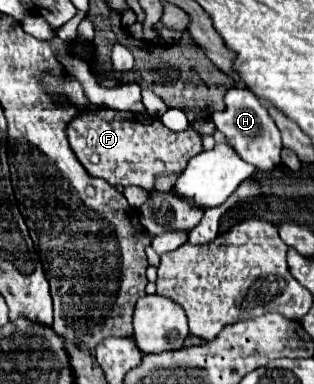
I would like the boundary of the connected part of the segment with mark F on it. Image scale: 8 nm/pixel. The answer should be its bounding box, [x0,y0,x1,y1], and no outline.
[66,109,202,189]

